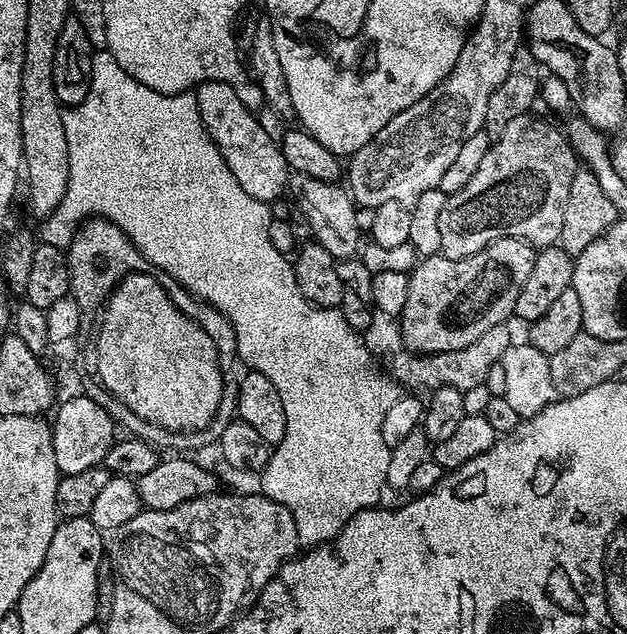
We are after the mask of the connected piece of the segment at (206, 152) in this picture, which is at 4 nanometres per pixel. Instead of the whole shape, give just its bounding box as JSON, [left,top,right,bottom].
[38,51,402,547]

